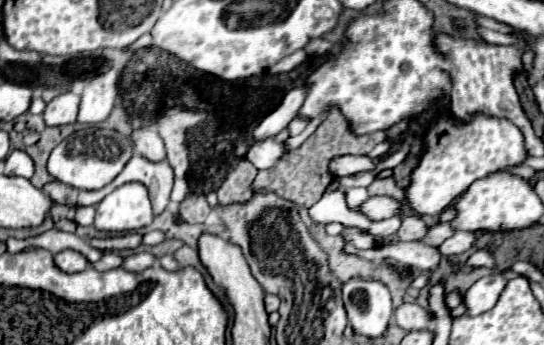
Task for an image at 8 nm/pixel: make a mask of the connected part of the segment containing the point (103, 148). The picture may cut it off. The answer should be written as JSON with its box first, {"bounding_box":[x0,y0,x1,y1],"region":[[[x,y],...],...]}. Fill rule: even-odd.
{"bounding_box":[48,127,134,191],"region":[[[88,127],[88,129],[72,133],[52,151],[48,159],[48,173],[68,187],[94,191],[112,183],[116,175],[124,169],[124,165],[130,161],[132,155],[134,151],[132,151],[130,141],[118,131]]]}

